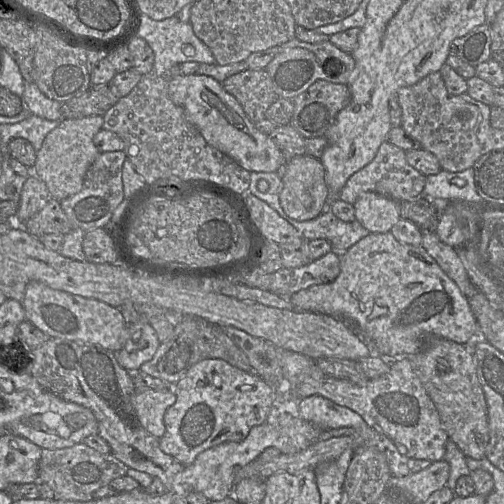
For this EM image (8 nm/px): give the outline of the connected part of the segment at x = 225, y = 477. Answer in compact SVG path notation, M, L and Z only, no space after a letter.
M288 413L280 414L278 424L266 421L254 426L241 442L225 442L201 452L195 461L185 466L181 472L182 484L186 484L193 491L204 494L209 501L222 500L232 494L237 469L255 460L264 450L274 447L281 453L297 453L317 441L323 431L300 416L292 416Z

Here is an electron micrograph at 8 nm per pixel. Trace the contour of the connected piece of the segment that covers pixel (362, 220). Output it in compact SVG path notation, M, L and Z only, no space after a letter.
M375 192L362 193L353 204L355 220L370 233L386 233L400 220L400 202Z

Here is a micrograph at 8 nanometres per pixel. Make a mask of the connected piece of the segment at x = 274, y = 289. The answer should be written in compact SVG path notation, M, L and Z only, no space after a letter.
M330 251L301 267L283 267L269 274L253 271L234 275L232 279L239 284L289 298L300 290L334 281L340 273L340 254Z

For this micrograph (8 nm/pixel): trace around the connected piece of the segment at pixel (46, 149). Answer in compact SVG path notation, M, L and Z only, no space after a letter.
M90 116L78 119L62 119L44 139L36 152L33 174L47 186L52 199L61 201L78 193L86 172L100 154L93 138L103 127L103 116Z

